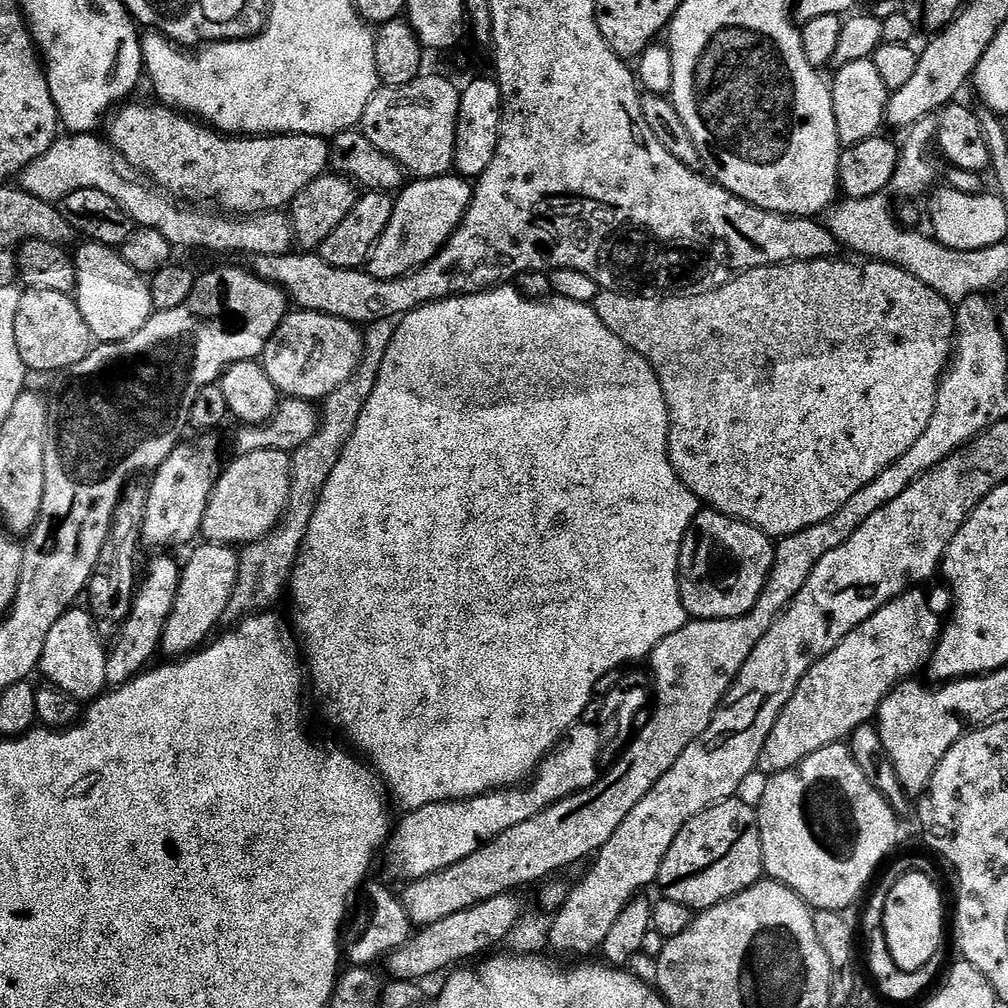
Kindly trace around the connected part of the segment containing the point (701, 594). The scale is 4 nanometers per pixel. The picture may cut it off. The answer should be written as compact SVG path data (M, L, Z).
M705 507L686 530L680 551L680 597L684 603L684 611L693 620L738 618L746 614L764 593L775 557L773 537L758 530L753 524L743 524L741 520Z

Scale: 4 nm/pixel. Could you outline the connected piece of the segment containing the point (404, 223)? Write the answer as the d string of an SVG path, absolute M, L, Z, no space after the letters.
M456 174L435 176L429 180L416 178L405 183L402 191L395 197L396 205L394 206L394 214L390 218L390 226L386 226L382 238L376 244L376 248L366 265L366 271L382 281L397 280L399 276L407 276L409 272L414 272L429 264L443 250L446 242L455 234L456 228L462 222L462 218L472 201L472 189L473 185L467 179Z

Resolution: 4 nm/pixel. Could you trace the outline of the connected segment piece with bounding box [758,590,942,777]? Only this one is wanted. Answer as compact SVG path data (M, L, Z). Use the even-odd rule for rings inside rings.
M920 590L903 592L888 604L883 604L880 609L866 622L862 622L830 654L826 654L813 666L798 682L798 690L786 702L782 714L778 714L778 722L770 730L770 738L766 738L766 746L762 746L759 771L768 772L769 777L774 777L779 772L791 768L799 768L802 761L810 758L810 754L818 754L831 744L847 741L858 730L858 726L875 721L876 712L880 703L890 694L897 684L915 677L919 668L923 669L932 659L932 651L940 641L942 620L936 617L934 609L928 605L926 597Z

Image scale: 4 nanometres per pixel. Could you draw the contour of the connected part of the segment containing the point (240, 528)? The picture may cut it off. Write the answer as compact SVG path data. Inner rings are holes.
M258 450L233 461L216 479L200 530L203 539L213 544L243 546L261 540L284 517L292 485L292 458L278 450Z

